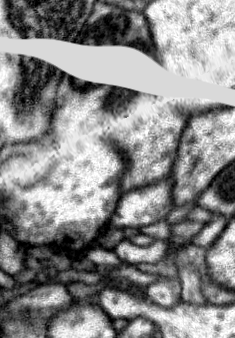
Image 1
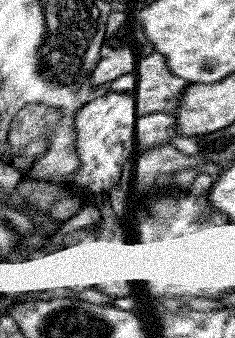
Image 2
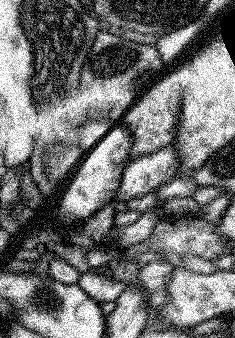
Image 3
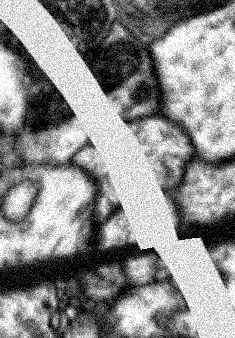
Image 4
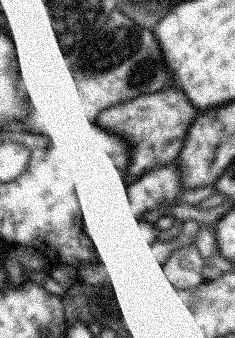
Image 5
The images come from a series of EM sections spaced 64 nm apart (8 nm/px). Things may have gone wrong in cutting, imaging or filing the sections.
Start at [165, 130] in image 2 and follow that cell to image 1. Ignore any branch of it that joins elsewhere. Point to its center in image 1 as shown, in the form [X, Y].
[140, 209]

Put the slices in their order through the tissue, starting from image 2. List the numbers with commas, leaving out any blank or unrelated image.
2, 3, 1, 5, 4

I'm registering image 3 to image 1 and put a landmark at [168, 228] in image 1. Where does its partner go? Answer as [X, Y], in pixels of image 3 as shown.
[167, 202]

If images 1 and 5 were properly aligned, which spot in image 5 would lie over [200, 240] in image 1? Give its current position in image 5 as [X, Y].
[212, 216]

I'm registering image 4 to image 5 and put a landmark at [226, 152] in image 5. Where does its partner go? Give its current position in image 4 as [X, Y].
[234, 194]

